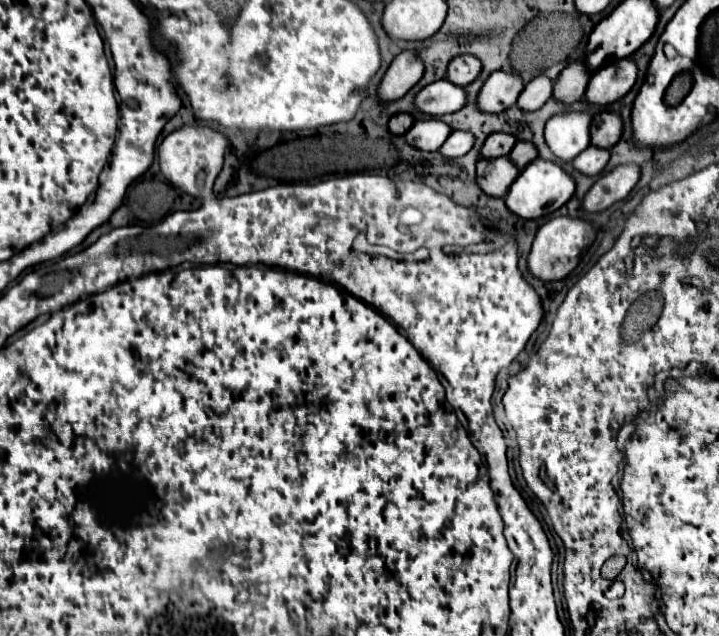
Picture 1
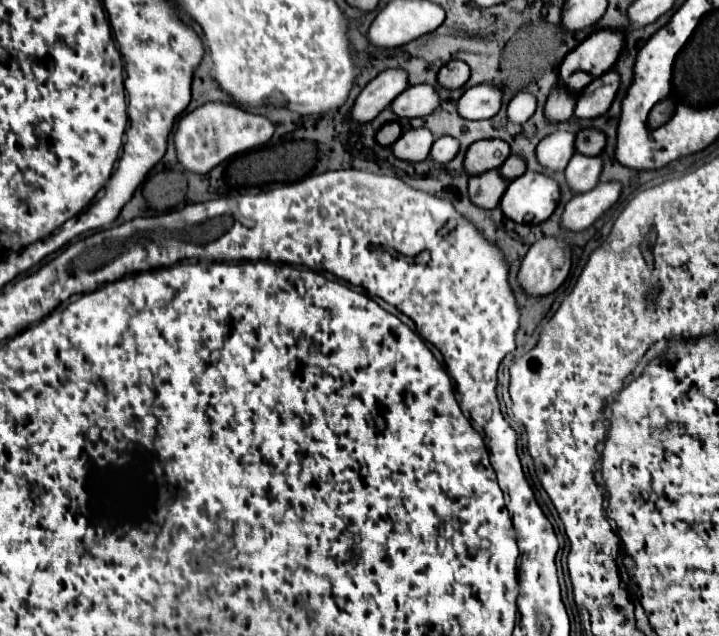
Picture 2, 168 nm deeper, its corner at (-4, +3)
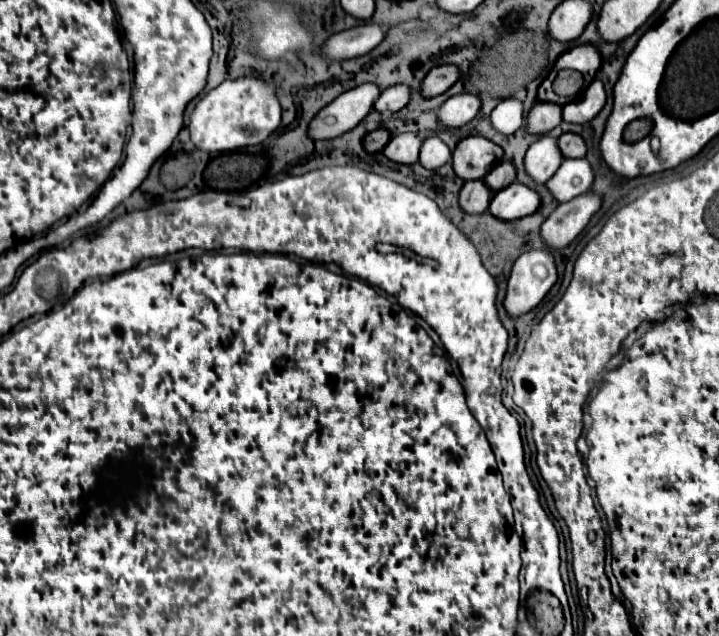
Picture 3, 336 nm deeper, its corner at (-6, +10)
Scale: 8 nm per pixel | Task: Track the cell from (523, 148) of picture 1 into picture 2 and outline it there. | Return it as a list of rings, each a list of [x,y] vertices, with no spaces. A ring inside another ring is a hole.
[[[512,154],[512,156],[500,166],[498,172],[500,172],[506,180],[514,180],[514,178],[518,178],[518,176],[522,176],[522,174],[526,172],[526,162],[524,162],[520,156]]]

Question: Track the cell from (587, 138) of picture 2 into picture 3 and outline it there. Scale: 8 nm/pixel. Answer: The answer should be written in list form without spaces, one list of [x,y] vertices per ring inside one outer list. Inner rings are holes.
[[[564,133],[560,137],[560,149],[564,157],[584,157],[586,155],[586,143],[576,133]]]

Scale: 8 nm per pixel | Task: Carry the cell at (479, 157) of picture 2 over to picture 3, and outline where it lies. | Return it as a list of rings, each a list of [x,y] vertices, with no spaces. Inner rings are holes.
[[[466,137],[458,143],[452,155],[454,171],[460,179],[484,179],[504,157],[500,145],[486,137]]]

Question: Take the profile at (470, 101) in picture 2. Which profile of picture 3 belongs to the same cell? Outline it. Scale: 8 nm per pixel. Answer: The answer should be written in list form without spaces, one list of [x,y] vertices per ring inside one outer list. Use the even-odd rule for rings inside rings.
[[[460,93],[460,95],[454,95],[450,97],[438,111],[438,117],[442,121],[442,125],[448,125],[448,127],[460,127],[468,121],[472,121],[478,111],[482,107],[482,101],[478,95],[474,93]]]

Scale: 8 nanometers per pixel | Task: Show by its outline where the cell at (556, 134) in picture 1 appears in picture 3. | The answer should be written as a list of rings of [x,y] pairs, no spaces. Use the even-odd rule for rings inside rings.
[[[542,135],[526,151],[526,171],[538,183],[546,183],[558,171],[562,161],[564,155],[558,147],[558,139],[550,135]]]

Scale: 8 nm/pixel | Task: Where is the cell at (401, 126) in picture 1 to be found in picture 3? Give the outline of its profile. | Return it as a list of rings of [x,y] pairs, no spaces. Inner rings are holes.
[[[378,127],[378,129],[370,131],[370,133],[364,137],[364,147],[366,147],[366,151],[376,153],[376,151],[382,151],[382,149],[386,147],[388,141],[390,141],[390,133],[388,133],[388,129]]]

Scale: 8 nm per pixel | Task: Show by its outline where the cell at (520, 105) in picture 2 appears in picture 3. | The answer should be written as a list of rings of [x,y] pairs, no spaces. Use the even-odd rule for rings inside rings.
[[[502,99],[490,115],[492,127],[504,135],[512,135],[524,123],[524,103],[520,99]]]

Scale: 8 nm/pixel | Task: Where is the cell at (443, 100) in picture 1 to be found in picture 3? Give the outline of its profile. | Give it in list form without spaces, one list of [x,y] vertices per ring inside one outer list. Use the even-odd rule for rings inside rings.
[[[394,85],[382,91],[382,95],[378,97],[374,109],[376,111],[400,111],[404,109],[412,99],[412,89],[408,85]]]

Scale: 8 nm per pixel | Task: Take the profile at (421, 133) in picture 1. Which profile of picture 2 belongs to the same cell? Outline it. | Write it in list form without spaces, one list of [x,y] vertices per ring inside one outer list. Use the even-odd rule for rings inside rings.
[[[416,128],[404,132],[392,144],[392,154],[404,162],[422,162],[428,158],[432,144],[434,144],[432,132],[426,128]]]

